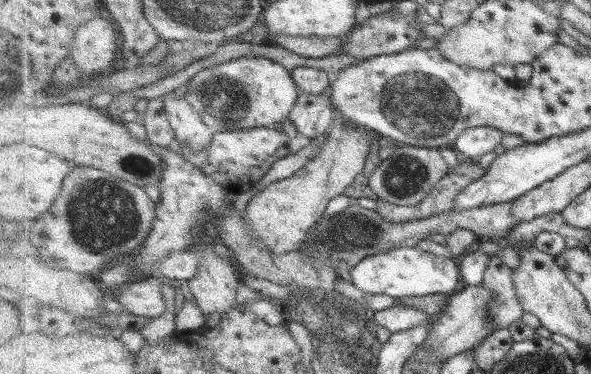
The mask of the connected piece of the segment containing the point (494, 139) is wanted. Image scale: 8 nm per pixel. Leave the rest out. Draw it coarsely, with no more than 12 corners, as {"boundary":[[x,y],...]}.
{"boundary":[[493,127],[470,128],[453,148],[477,162],[502,144],[504,134]]}

